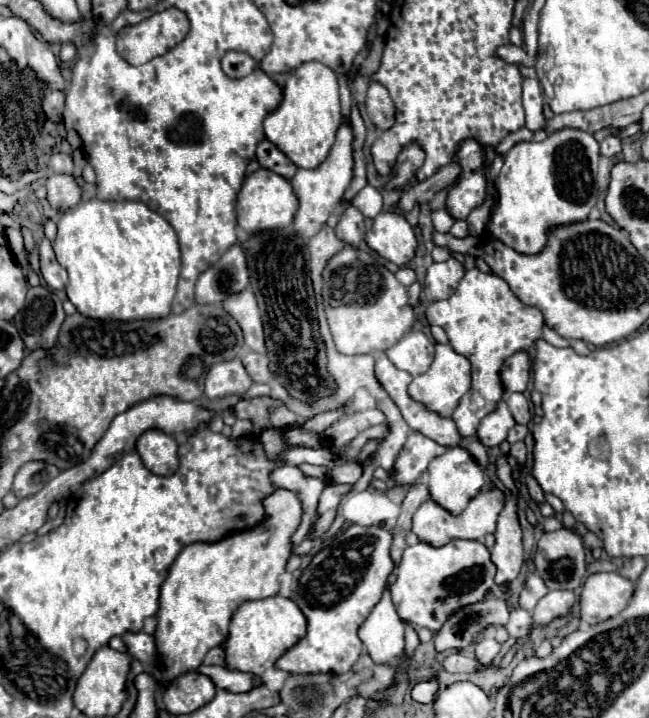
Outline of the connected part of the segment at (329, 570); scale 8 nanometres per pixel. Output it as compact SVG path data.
M350 525L342 533L338 533L326 549L314 555L314 559L302 573L302 583L296 595L296 603L300 605L300 611L308 621L308 633L276 661L278 669L290 673L346 673L358 661L362 653L362 641L358 639L356 631L384 595L384 589L388 587L388 577L394 571L394 559L390 555L392 539L394 533L390 533L386 525Z

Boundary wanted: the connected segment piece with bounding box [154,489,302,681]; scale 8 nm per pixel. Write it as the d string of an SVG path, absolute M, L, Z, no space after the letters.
M274 489L268 497L262 499L262 505L264 505L264 521L260 521L260 525L246 529L244 533L232 533L216 543L186 545L172 563L170 573L160 589L160 609L156 615L158 629L154 633L166 681L196 669L212 647L224 645L228 637L230 617L244 601L258 601L264 597L274 597L278 593L280 575L286 571L286 563L292 557L290 537L296 533L302 521L302 501L294 491Z

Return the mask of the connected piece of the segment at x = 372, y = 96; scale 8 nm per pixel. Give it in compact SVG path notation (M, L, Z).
M370 81L368 83L368 97L366 97L366 109L368 109L368 115L372 119L372 123L386 131L390 129L394 123L396 123L396 107L388 95L388 89L382 87L380 83L374 83Z

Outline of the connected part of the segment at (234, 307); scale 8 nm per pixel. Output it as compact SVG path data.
M244 289L244 293L236 293L236 297L228 297L228 301L224 301L224 309L242 327L246 347L256 353L266 353L262 319L260 319L260 309L254 293L250 289Z

